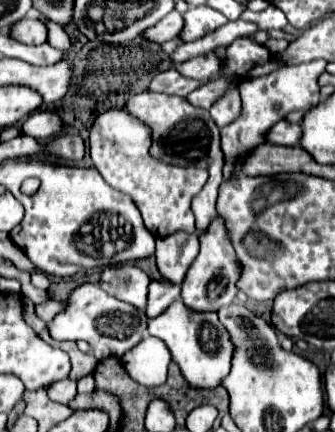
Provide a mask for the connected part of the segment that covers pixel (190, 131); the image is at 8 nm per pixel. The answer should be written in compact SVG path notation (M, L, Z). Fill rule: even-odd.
M145 91L139 95L129 97L125 109L131 115L137 115L145 125L153 129L153 147L151 155L153 157L165 157L167 163L173 165L191 165L191 167L201 167L209 171L209 183L215 189L215 195L203 195L201 201L193 201L193 213L197 219L197 231L205 231L209 225L209 219L213 219L215 211L215 201L221 185L221 147L219 147L219 127L213 123L209 111L193 107L185 97L177 95L167 95L167 93L153 93Z

